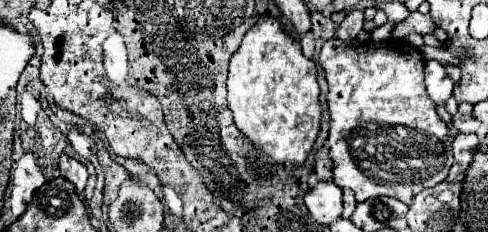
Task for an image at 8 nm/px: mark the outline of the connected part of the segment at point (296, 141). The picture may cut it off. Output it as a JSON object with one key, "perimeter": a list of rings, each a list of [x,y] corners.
{"perimeter":[[[259,19],[233,53],[227,79],[227,103],[237,129],[279,165],[303,165],[321,129],[317,67],[301,53],[301,45],[275,19]]]}

